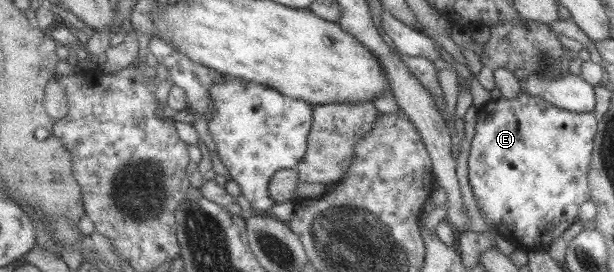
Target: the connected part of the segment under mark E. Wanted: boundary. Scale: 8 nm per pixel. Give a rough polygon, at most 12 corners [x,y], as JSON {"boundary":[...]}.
{"boundary":[[538,96],[476,109],[467,180],[547,249],[589,200],[598,119]]}

